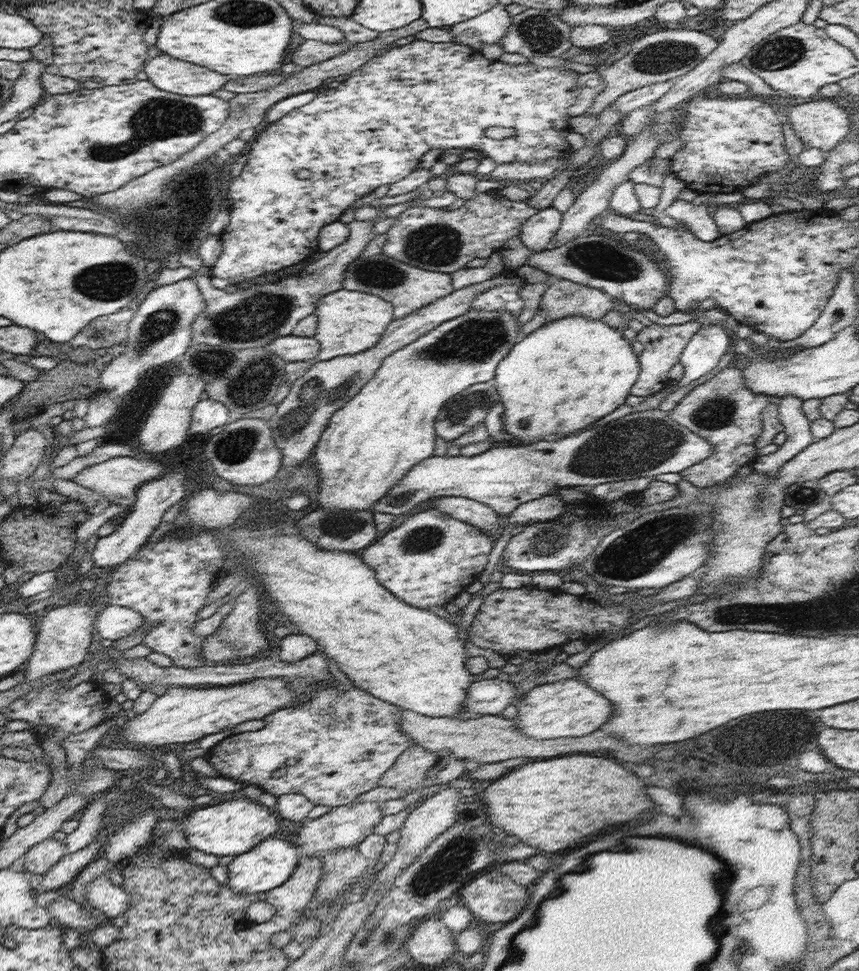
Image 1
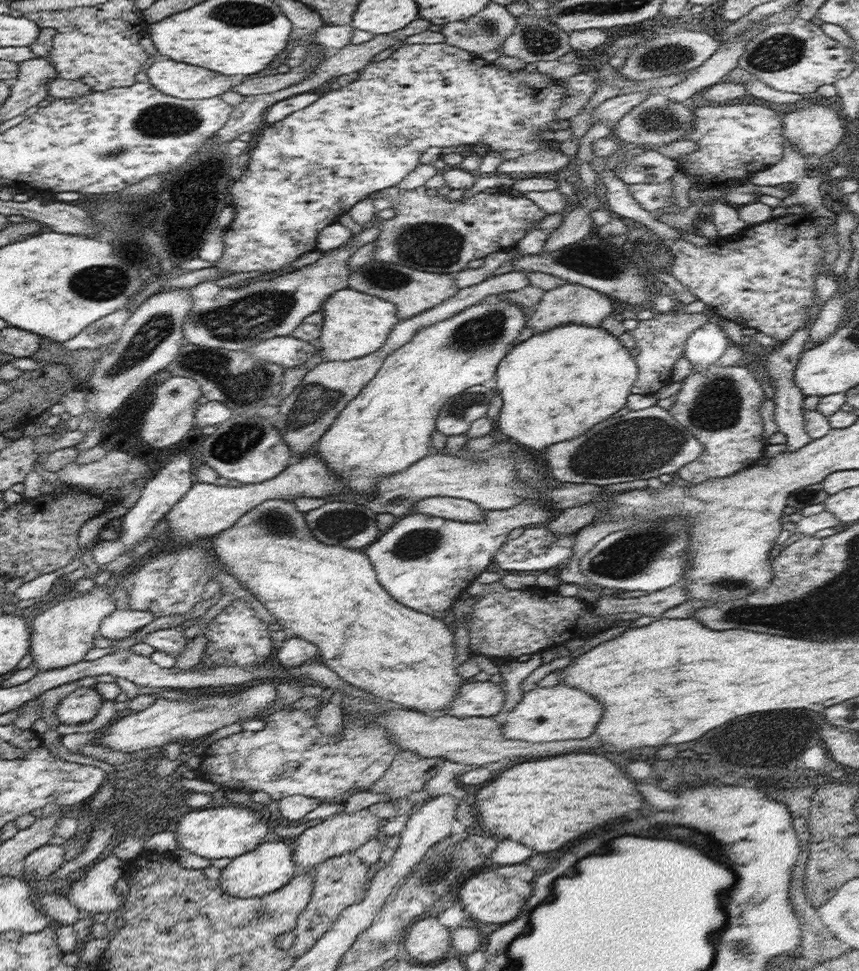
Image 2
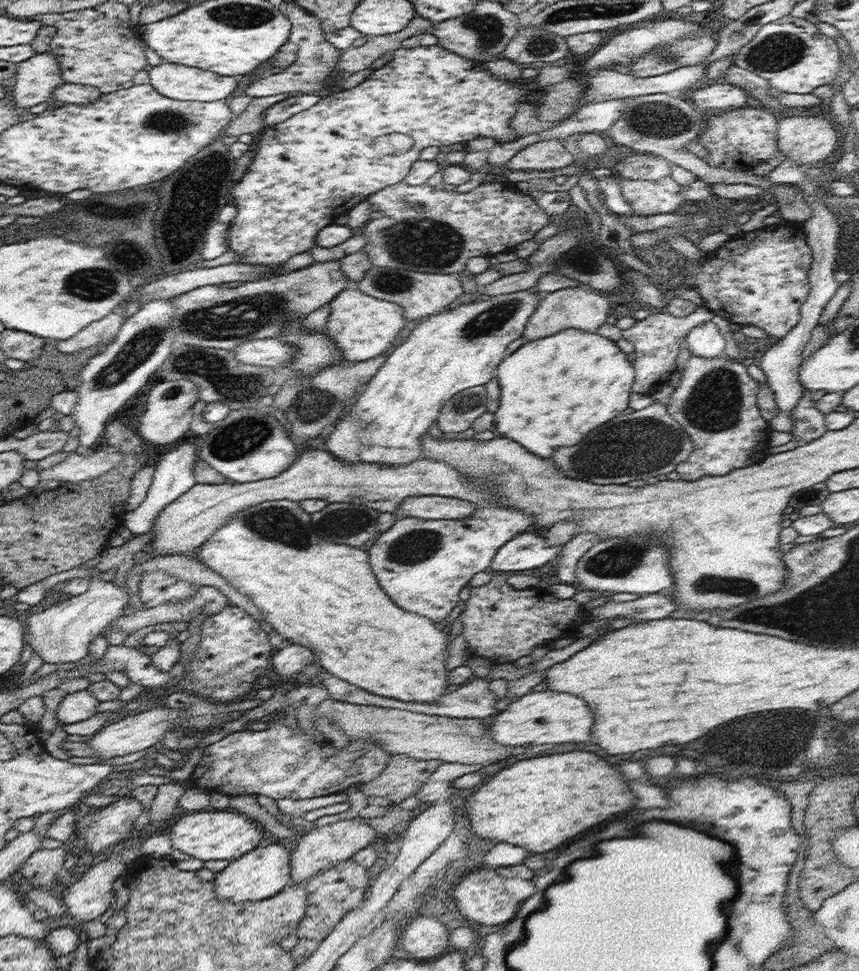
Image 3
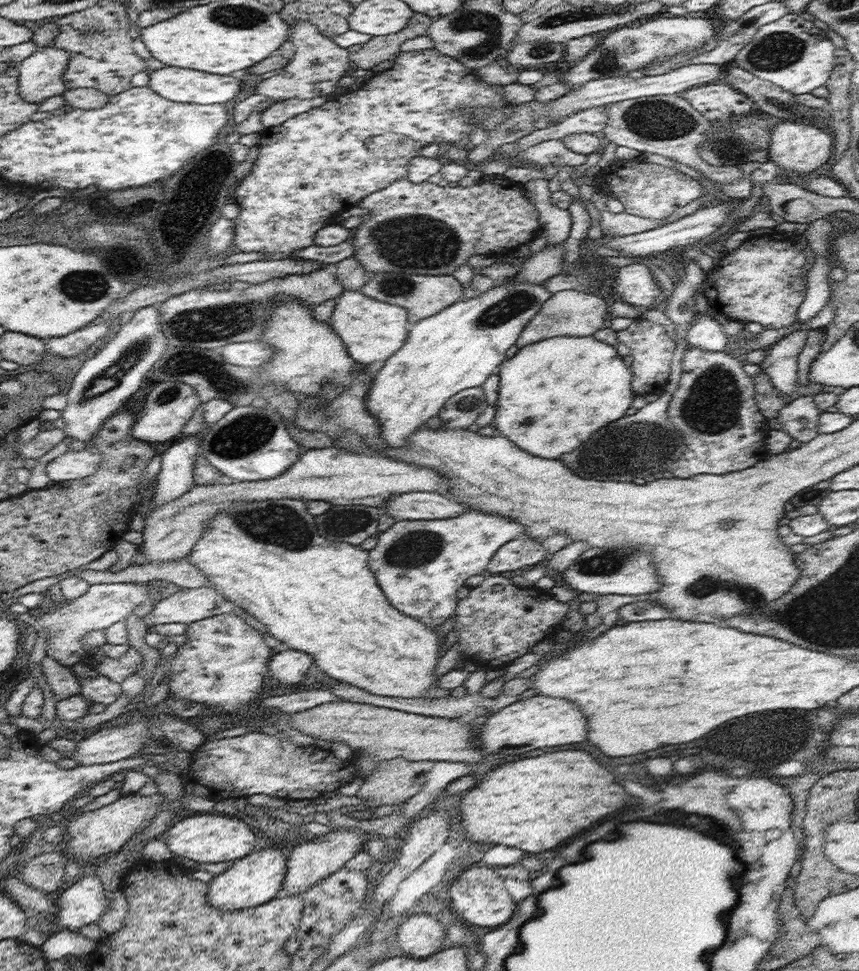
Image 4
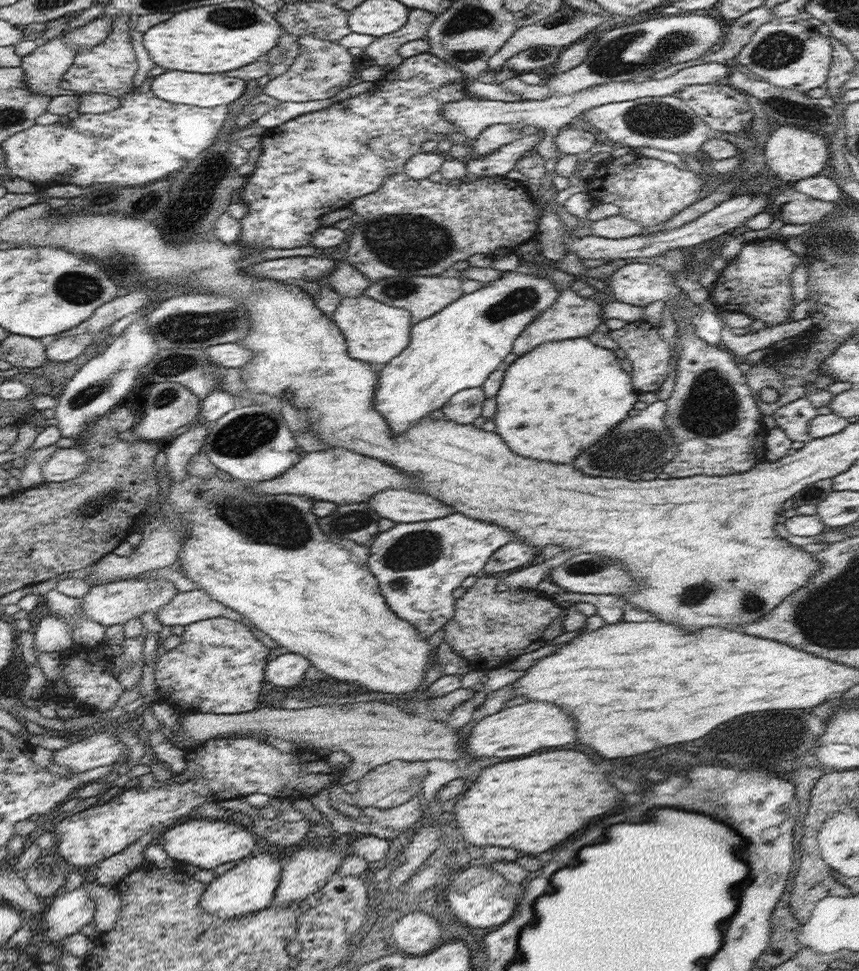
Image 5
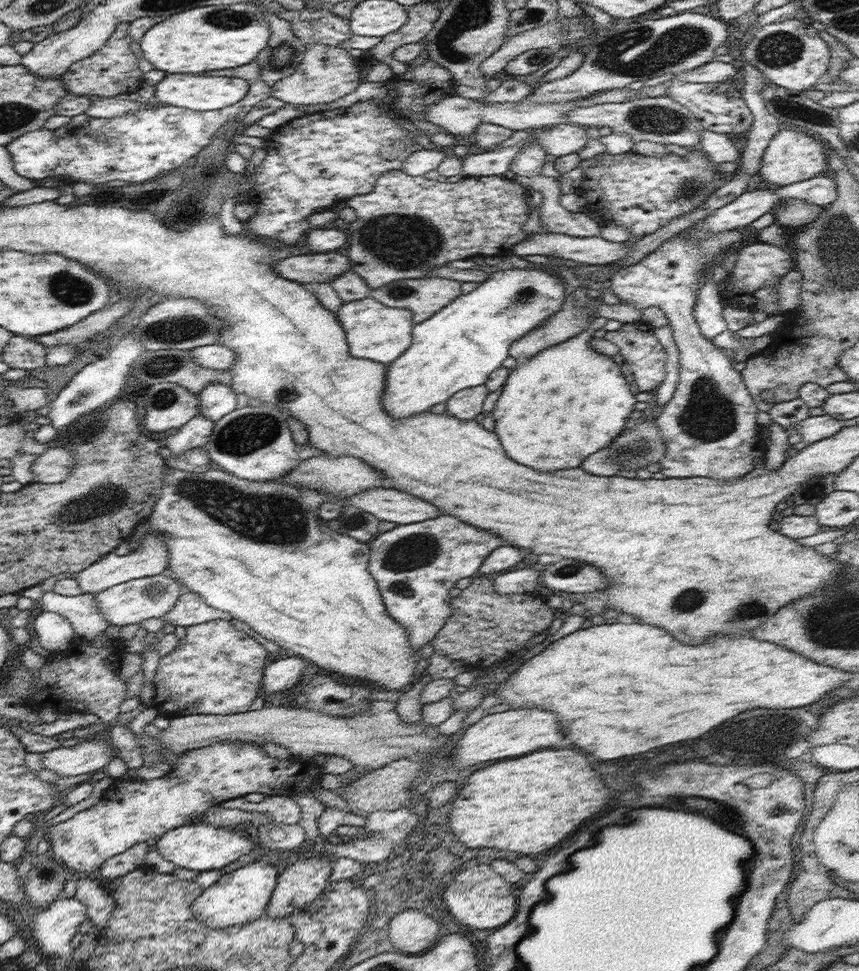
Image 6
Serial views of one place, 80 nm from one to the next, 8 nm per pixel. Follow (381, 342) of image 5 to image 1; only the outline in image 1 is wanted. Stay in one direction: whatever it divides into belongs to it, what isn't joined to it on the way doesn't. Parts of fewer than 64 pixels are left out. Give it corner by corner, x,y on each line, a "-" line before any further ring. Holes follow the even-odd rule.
344,288
327,294
316,302
315,313
318,326
314,337
320,343
317,358
321,361
345,354
358,354
376,346
381,334
384,334
387,326
395,319
392,303
373,294

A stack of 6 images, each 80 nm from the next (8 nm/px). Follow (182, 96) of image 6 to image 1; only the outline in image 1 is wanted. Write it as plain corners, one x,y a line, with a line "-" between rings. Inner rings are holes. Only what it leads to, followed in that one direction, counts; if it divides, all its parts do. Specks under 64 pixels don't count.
166,53
149,58
143,72
148,75
148,81
160,90
184,96
214,94
229,80
229,76
178,60

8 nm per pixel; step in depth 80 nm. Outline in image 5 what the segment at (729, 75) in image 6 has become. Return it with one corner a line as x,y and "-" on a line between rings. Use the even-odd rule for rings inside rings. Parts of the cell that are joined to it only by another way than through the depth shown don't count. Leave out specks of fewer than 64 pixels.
705,62
695,65
690,66
690,68
684,68
684,70
680,70
674,76
664,78
663,80
647,78
638,84
634,81
610,82
585,88
574,94
552,95
547,99
520,99
514,102
504,102
464,97
462,100
444,105
441,108
441,114
448,122
459,128
459,132
464,134
466,138
478,138
478,135
491,124
514,124
515,122
519,122
523,126
538,126
546,135
555,137
559,129
567,126
567,124
571,124
583,112
591,108
610,104
610,102
626,102
626,100
636,100
636,98
644,98
646,96
668,96
673,92
679,91
680,88
692,86
692,84
722,83
723,79
727,78
732,72
731,68
721,62

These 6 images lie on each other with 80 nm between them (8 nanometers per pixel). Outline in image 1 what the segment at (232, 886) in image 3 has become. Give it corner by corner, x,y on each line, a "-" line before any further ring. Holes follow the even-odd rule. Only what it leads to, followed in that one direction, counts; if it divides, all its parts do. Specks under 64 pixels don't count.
266,838
252,850
235,856
227,866
229,873
225,887
232,888
236,894
255,894
273,890
292,876
299,861
300,856
296,851
296,844
278,838

